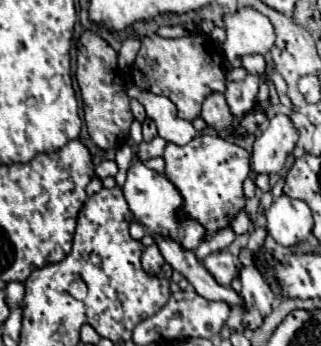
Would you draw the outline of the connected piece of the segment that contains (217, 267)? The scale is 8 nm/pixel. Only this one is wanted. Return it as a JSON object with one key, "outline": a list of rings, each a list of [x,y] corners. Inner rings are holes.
{"outline":[[[227,249],[207,255],[207,257],[203,259],[203,265],[211,271],[211,275],[215,277],[215,281],[217,281],[219,285],[225,285],[225,287],[231,285],[231,279],[233,279],[235,273],[237,273],[235,257],[233,257]]]}

